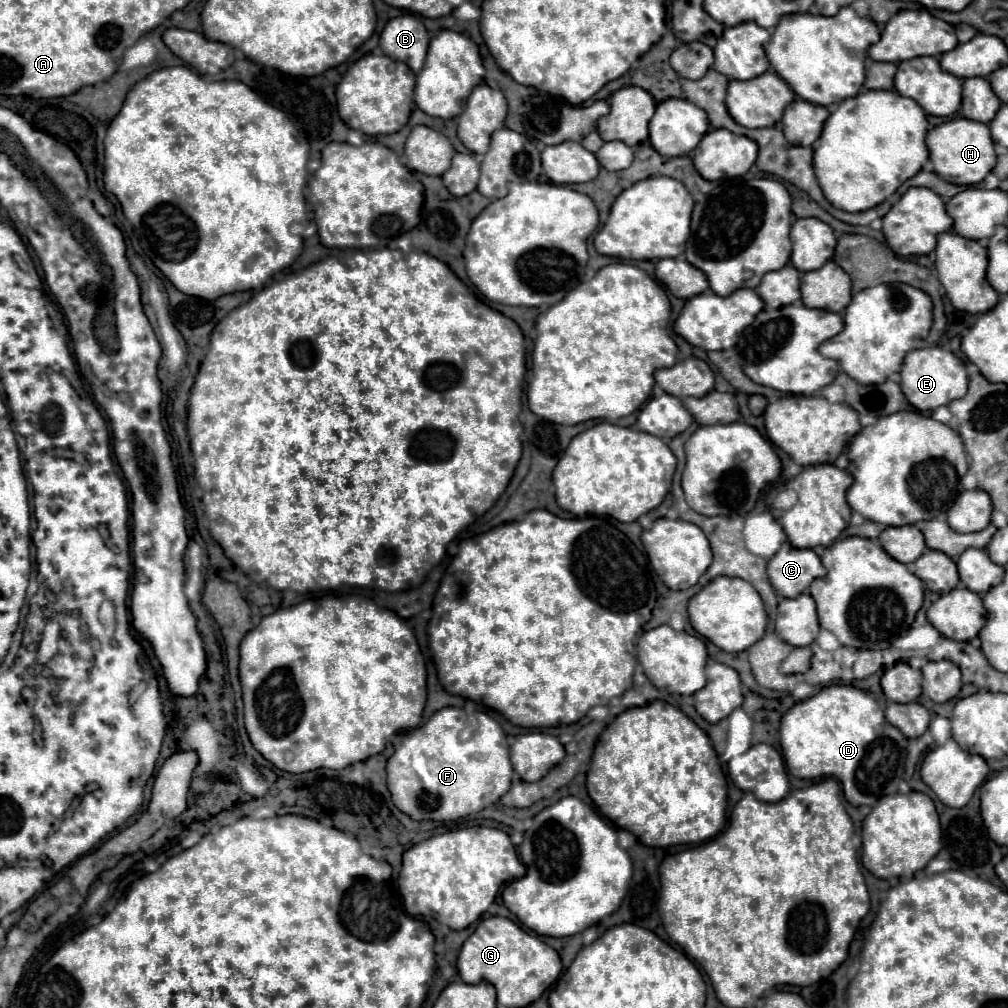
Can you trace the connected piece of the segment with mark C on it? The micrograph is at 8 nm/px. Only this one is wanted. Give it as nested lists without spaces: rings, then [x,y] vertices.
[[[788,542],[782,544],[778,554],[768,562],[768,578],[776,594],[784,598],[796,598],[802,594],[814,578],[826,576],[826,568],[820,558],[808,548],[790,548]]]

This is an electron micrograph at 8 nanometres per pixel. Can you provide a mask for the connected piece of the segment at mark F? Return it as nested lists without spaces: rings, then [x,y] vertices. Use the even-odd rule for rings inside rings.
[[[450,706],[434,712],[426,724],[406,734],[396,752],[388,758],[386,784],[394,806],[412,820],[458,820],[498,802],[510,790],[512,772],[508,742],[502,726],[484,712],[466,714],[462,708]]]

